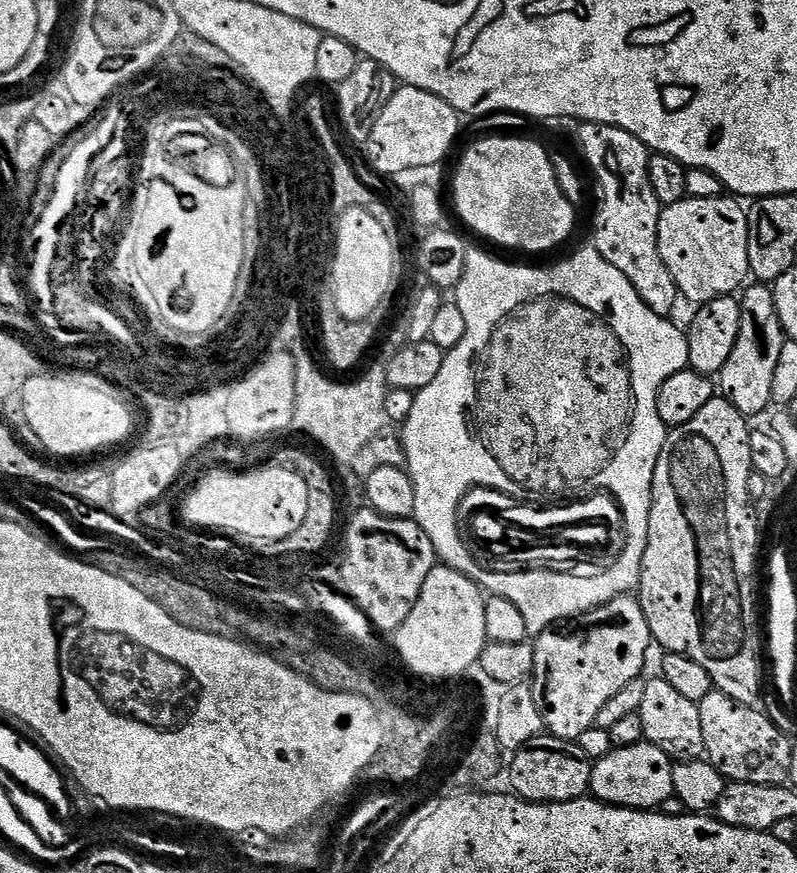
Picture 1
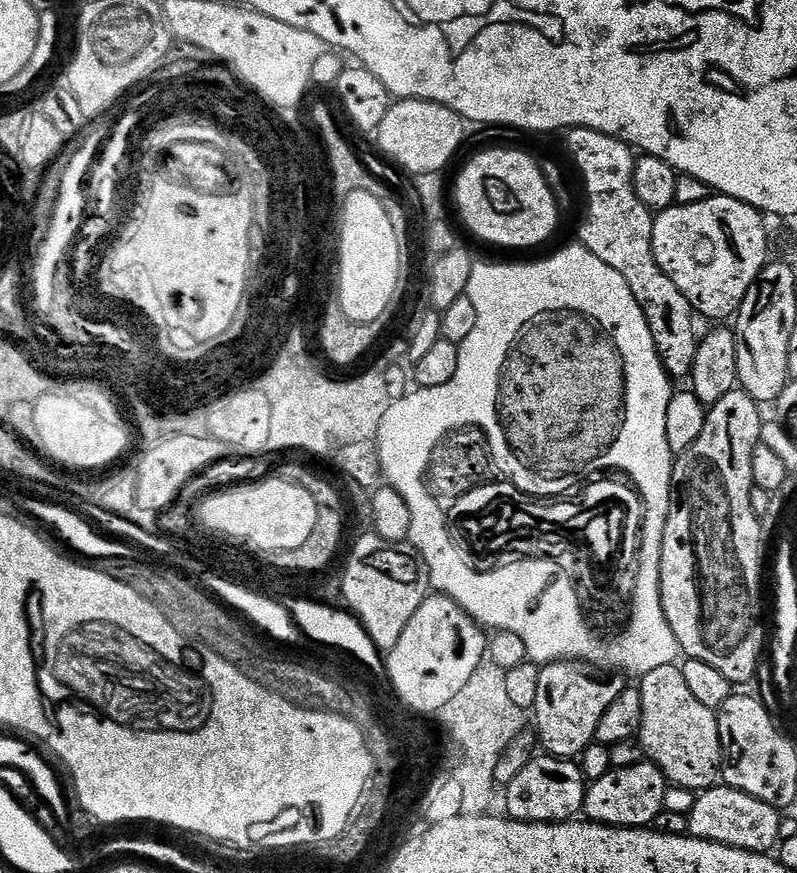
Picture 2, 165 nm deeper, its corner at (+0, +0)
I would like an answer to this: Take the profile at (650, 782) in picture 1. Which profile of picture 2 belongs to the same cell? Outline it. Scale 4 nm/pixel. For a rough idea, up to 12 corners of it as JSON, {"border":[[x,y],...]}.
{"border":[[651,762],[613,768],[587,785],[583,815],[647,828],[669,786]]}

